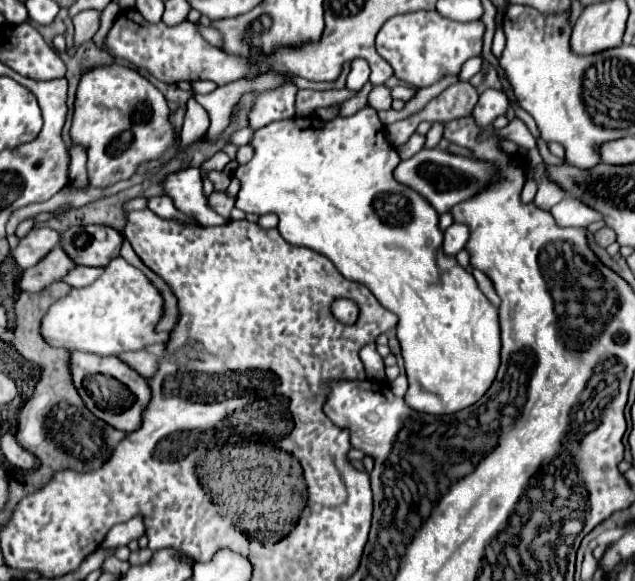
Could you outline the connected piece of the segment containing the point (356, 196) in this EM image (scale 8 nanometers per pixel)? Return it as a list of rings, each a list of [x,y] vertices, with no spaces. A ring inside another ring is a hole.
[[[364,107],[360,109],[356,115],[352,117],[344,117],[344,119],[334,119],[334,121],[322,121],[318,117],[306,117],[306,119],[288,119],[288,121],[274,121],[262,129],[256,129],[250,145],[254,149],[254,157],[246,163],[240,165],[232,177],[236,177],[240,181],[240,193],[236,197],[236,207],[242,209],[244,213],[254,213],[258,217],[266,215],[266,213],[274,213],[278,217],[278,231],[282,233],[282,237],[290,243],[290,245],[298,245],[298,247],[308,247],[312,251],[322,253],[324,257],[328,257],[336,269],[350,281],[358,281],[362,285],[366,285],[376,299],[382,301],[382,305],[392,311],[398,317],[398,325],[396,325],[396,333],[398,333],[398,341],[402,347],[402,357],[406,363],[406,377],[408,377],[408,393],[406,393],[406,405],[420,411],[420,413],[430,413],[430,415],[452,415],[458,413],[466,407],[470,407],[472,403],[476,403],[492,385],[496,371],[500,367],[500,327],[498,327],[498,309],[486,301],[486,297],[480,293],[474,277],[462,269],[454,257],[444,255],[442,251],[442,231],[438,229],[438,217],[436,211],[432,209],[432,205],[428,205],[426,201],[422,201],[420,193],[412,191],[410,187],[398,183],[394,179],[394,169],[396,165],[402,161],[396,153],[396,149],[388,143],[386,135],[384,135],[384,125],[380,125],[380,119],[376,115],[376,111],[372,107]]]

